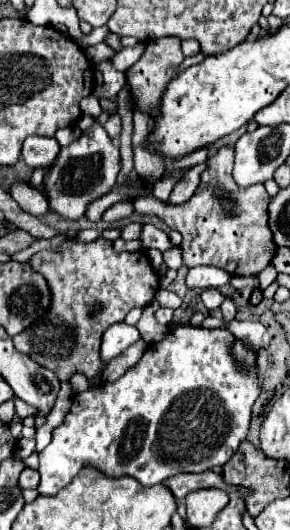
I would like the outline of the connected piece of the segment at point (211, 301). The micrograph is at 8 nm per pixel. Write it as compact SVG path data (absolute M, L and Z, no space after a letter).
M215 288L204 290L201 293L200 297L205 307L208 309L218 308L225 298L225 296L222 295L221 292Z

